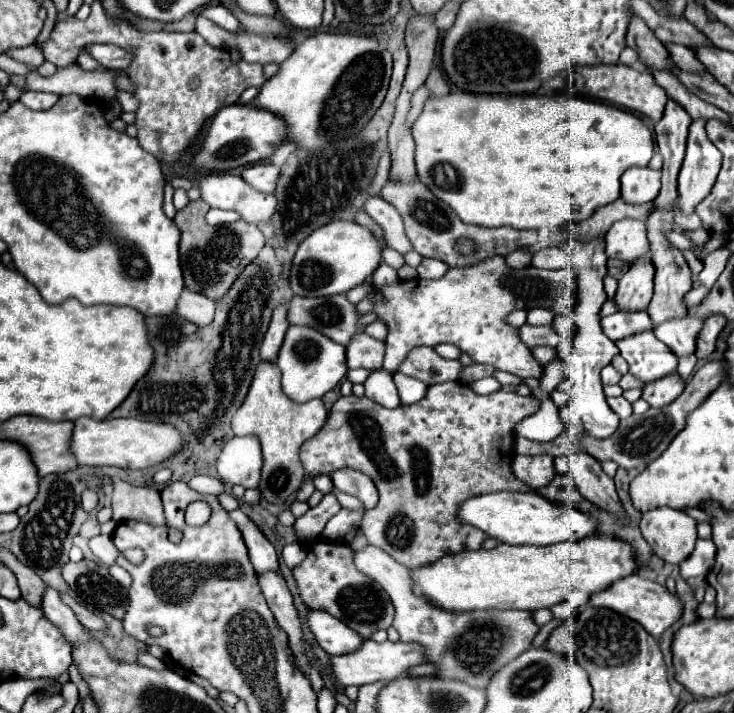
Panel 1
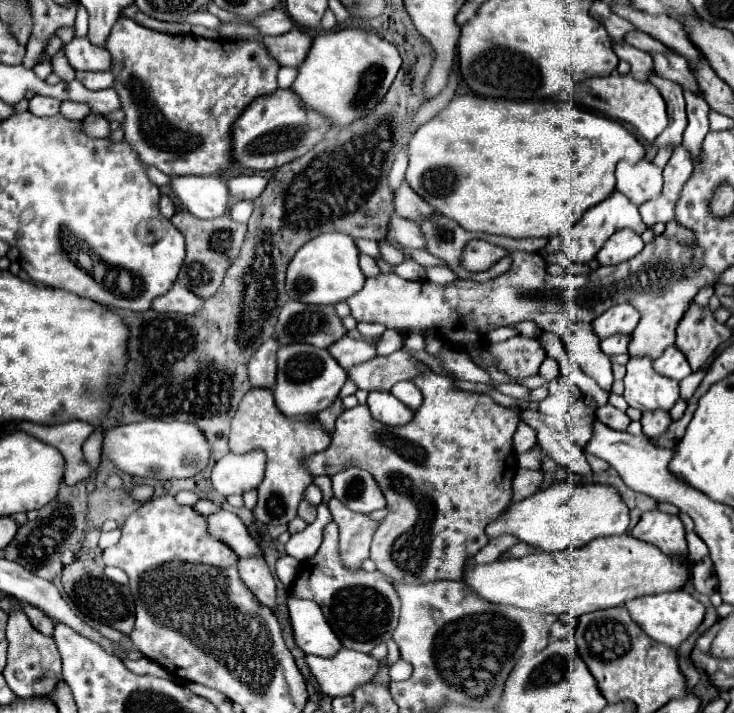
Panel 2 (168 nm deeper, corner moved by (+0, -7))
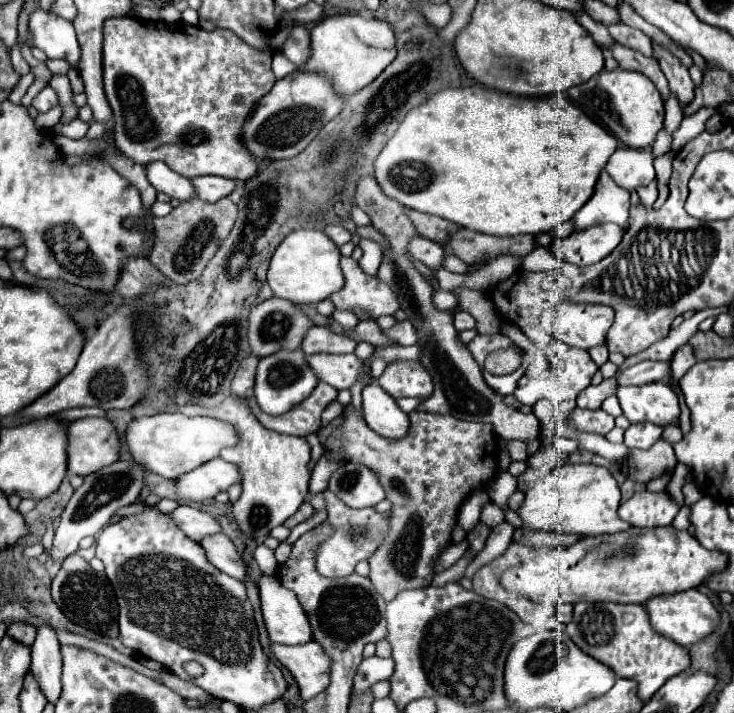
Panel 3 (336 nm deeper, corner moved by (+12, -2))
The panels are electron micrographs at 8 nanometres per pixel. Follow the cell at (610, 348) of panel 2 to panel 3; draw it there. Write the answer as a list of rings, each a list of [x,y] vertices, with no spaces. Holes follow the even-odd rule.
[[[596,345],[596,347],[592,347],[588,353],[590,353],[592,361],[594,361],[598,367],[608,361],[608,349],[606,349],[606,345]]]

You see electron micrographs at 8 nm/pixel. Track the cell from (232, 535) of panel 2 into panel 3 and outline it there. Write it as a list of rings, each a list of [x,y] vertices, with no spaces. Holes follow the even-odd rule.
[[[180,505],[168,515],[180,527],[180,531],[184,531],[184,535],[188,535],[192,541],[200,541],[204,535],[220,533],[220,525],[216,523],[216,519],[200,509]]]

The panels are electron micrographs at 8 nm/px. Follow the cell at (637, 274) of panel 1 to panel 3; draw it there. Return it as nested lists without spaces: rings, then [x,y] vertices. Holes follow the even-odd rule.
[[[564,301],[556,307],[552,335],[570,347],[590,349],[606,341],[612,319],[612,307]]]

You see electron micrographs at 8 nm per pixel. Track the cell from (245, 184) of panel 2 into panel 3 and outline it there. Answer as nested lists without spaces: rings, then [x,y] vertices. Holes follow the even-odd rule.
[[[214,175],[194,177],[192,183],[196,187],[196,197],[200,197],[202,201],[208,201],[208,203],[216,203],[218,199],[230,195],[236,189],[236,183],[232,179],[214,177]]]

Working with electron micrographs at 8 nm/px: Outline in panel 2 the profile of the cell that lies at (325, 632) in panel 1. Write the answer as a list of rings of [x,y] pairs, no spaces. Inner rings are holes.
[[[288,598],[288,610],[294,640],[306,654],[328,658],[342,648],[340,640],[336,640],[336,634],[328,628],[328,622],[324,620],[316,602]]]

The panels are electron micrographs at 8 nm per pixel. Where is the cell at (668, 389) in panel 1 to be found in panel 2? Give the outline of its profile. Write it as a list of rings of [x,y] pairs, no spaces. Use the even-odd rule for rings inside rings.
[[[644,412],[642,414],[642,432],[646,436],[660,436],[668,424],[672,424],[672,418],[670,418],[670,412]]]

